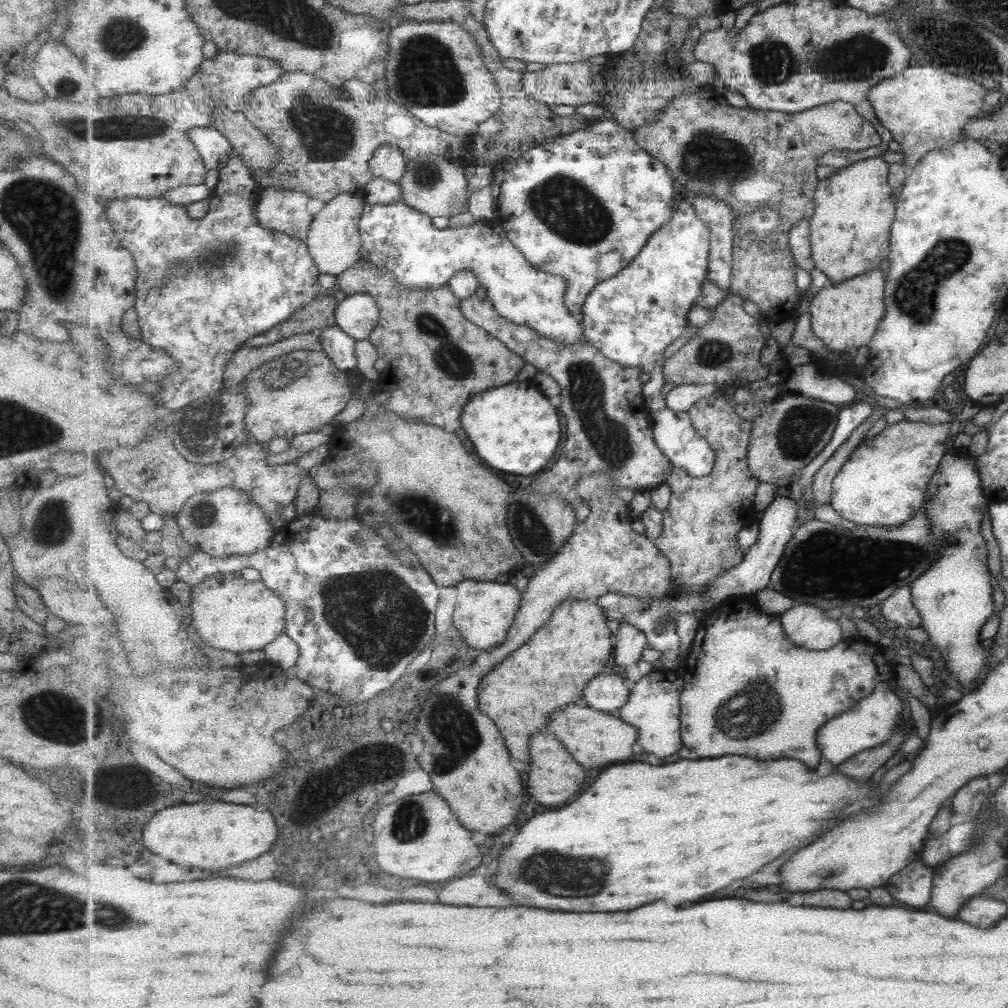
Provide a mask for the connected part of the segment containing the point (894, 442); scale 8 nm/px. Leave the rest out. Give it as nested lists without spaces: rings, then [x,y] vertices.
[[[899,421],[885,426],[883,431],[872,439],[858,445],[841,472],[835,477],[831,503],[845,519],[857,525],[899,526],[907,522],[921,510],[926,499],[929,480],[936,472],[940,460],[944,458],[945,438],[950,424],[948,422],[905,422]]]

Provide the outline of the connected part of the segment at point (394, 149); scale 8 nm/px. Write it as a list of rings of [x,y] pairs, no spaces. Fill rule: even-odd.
[[[383,145],[369,162],[375,177],[384,178],[399,185],[408,172],[408,157],[397,145]]]

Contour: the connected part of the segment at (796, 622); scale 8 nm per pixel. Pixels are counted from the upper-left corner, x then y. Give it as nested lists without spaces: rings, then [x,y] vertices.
[[[796,604],[782,615],[787,638],[809,650],[829,650],[843,641],[843,628],[813,604]]]

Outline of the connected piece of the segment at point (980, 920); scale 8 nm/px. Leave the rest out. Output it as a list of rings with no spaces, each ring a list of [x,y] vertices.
[[[973,896],[973,898],[967,900],[961,907],[961,912],[956,912],[959,920],[965,920],[973,926],[993,926],[997,920],[1001,920],[1005,916],[1007,908],[1003,902],[997,902],[997,900],[989,900],[989,898],[979,898],[979,896]]]

